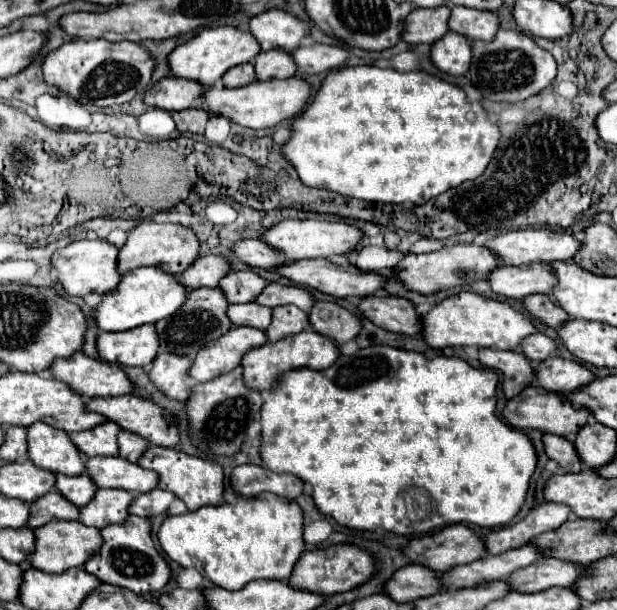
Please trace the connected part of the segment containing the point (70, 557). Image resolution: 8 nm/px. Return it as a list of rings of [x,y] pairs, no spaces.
[[[61,520],[49,522],[37,528],[35,534],[37,534],[37,546],[35,546],[35,552],[29,556],[29,562],[33,564],[33,568],[45,570],[45,572],[61,572],[67,568],[83,566],[89,558],[93,558],[99,552],[103,544],[99,530],[85,526],[81,522],[61,522]]]

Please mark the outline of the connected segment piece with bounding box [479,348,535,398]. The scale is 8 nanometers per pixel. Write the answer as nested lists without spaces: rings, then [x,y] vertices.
[[[481,348],[479,360],[485,368],[503,374],[503,392],[507,398],[517,396],[523,388],[531,386],[531,380],[535,378],[535,368],[531,366],[531,360],[515,350]]]

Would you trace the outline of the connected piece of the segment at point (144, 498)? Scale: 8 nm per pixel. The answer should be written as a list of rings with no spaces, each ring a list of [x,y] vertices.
[[[155,488],[151,492],[139,494],[133,504],[129,506],[129,514],[137,514],[137,516],[147,516],[153,518],[157,514],[165,514],[169,504],[175,500],[175,496],[169,490],[161,490]]]

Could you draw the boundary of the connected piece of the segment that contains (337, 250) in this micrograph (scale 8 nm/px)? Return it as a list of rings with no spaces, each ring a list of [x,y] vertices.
[[[285,220],[263,234],[263,240],[273,248],[285,252],[289,260],[305,260],[305,258],[333,258],[347,256],[357,250],[363,232],[357,226],[347,222],[323,222],[323,220]]]

